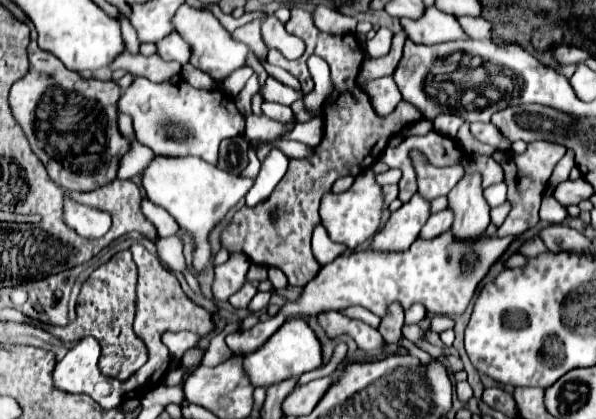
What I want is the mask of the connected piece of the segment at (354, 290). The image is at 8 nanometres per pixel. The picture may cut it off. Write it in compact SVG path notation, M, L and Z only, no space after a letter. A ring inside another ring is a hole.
M441 234L433 240L415 240L405 252L373 252L359 250L347 256L335 258L331 264L323 266L321 272L305 286L299 302L287 302L281 312L249 330L237 330L227 334L225 342L233 354L251 354L263 342L281 328L289 316L311 316L327 310L345 310L349 306L363 306L377 316L383 316L391 302L401 302L403 308L409 308L415 302L423 302L429 314L449 314L461 316L471 302L477 284L487 274L491 264L495 264L513 236L507 238L485 238L481 236L475 242L455 242L451 234Z

